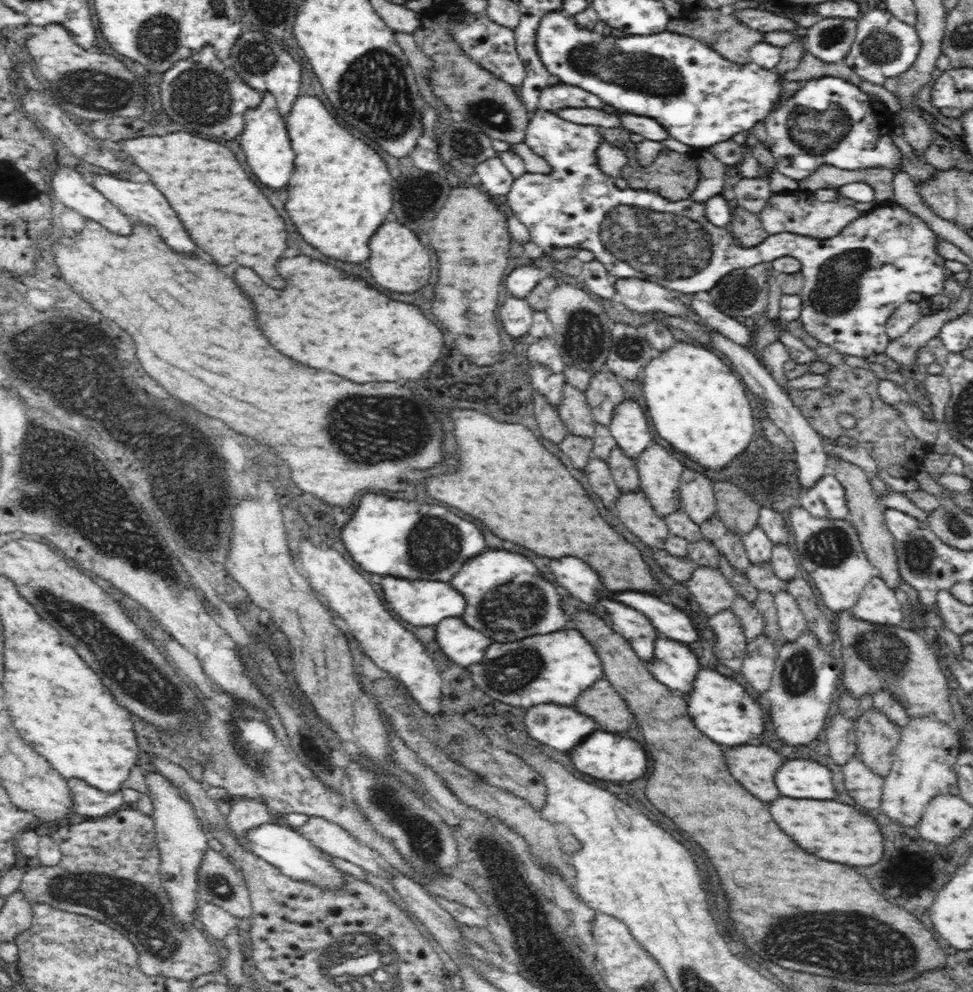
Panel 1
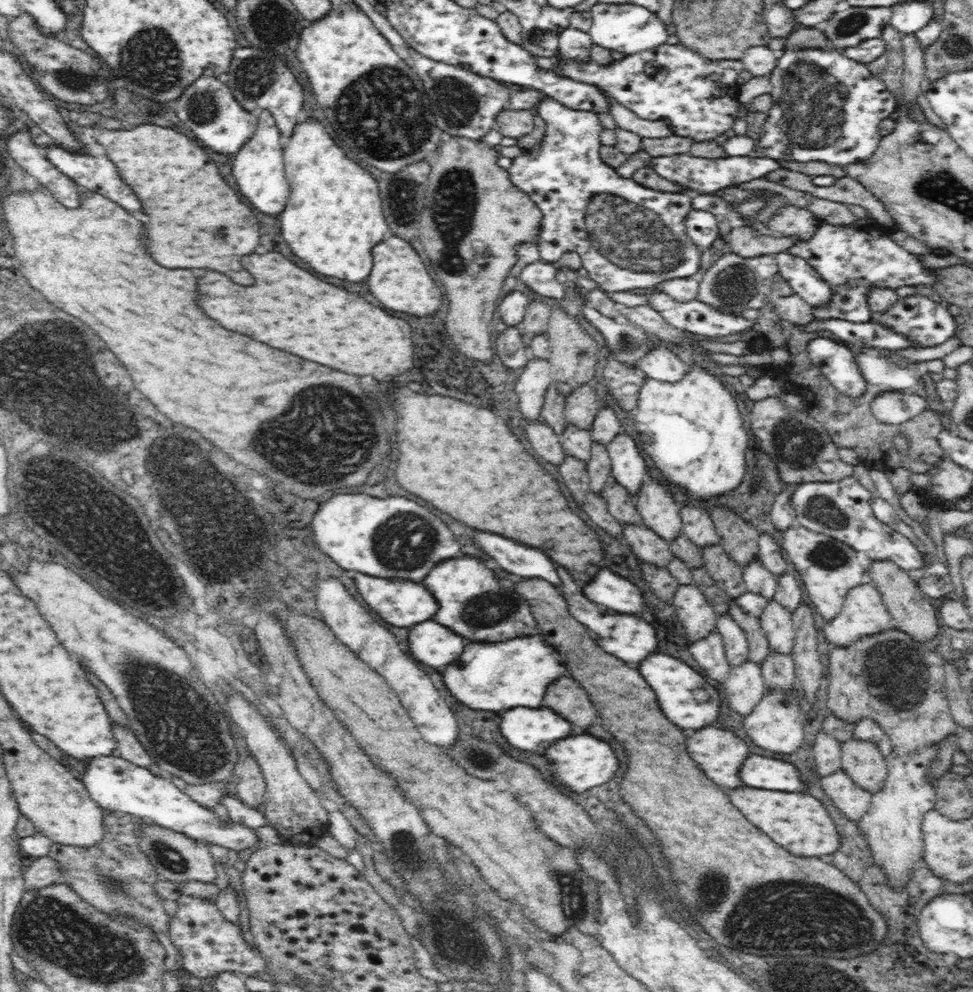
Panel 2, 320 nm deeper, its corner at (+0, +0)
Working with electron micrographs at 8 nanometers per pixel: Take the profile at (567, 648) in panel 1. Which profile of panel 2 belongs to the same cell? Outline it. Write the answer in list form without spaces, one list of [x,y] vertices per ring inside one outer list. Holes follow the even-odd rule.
[[[541,635],[511,638],[508,642],[490,642],[478,644],[468,642],[466,652],[446,666],[442,680],[448,692],[462,704],[472,710],[500,712],[516,706],[538,708],[542,696],[550,682],[556,682],[562,676],[570,676],[558,651],[550,646]]]

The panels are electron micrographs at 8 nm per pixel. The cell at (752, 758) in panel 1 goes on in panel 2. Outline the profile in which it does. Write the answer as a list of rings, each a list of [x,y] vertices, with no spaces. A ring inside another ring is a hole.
[[[712,725],[698,730],[688,730],[685,734],[688,734],[686,736],[686,750],[688,750],[690,758],[694,758],[694,762],[700,766],[700,770],[710,780],[714,780],[718,786],[726,786],[726,788],[742,786],[738,772],[746,757],[750,755],[744,740],[738,738],[732,731],[726,732],[726,730],[715,728]]]

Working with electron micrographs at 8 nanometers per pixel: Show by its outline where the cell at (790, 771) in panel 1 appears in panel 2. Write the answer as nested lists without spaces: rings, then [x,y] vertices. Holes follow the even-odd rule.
[[[748,755],[739,770],[740,778],[746,786],[764,790],[802,790],[802,775],[794,764],[764,758],[762,755]]]

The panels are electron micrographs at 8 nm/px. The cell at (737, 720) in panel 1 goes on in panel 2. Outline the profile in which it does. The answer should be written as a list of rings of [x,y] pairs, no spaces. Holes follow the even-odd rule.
[[[650,653],[635,666],[650,689],[656,694],[658,705],[670,722],[686,731],[698,730],[716,722],[720,715],[720,694],[709,679],[703,678],[683,660],[662,653]]]

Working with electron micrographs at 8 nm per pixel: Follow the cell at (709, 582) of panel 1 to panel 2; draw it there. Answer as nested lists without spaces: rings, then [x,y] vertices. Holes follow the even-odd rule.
[[[695,584],[679,585],[670,598],[675,608],[675,618],[684,628],[690,642],[698,642],[714,631],[718,614]]]

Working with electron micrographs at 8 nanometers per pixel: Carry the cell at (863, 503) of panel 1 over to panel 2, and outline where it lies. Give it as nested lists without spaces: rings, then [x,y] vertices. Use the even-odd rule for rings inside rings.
[[[874,560],[868,572],[873,580],[872,584],[880,591],[885,607],[894,619],[896,629],[905,631],[910,638],[922,643],[932,640],[938,634],[939,604],[920,590],[919,573],[906,572],[888,560]]]

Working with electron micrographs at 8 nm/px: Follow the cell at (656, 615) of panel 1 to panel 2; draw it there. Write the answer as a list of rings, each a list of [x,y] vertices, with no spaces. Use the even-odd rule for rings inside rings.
[[[607,567],[598,569],[582,590],[586,598],[612,612],[636,616],[646,606],[643,591]]]

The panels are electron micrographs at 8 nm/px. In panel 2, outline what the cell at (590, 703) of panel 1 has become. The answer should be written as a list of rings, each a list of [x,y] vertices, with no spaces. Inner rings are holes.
[[[562,676],[550,686],[544,698],[544,706],[558,712],[568,722],[588,728],[600,721],[598,711],[590,701],[589,693],[571,676]]]

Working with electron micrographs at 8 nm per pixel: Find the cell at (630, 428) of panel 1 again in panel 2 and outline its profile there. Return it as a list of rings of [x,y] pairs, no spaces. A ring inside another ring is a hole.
[[[620,433],[606,447],[611,462],[611,475],[636,497],[648,475],[646,460],[640,455],[638,442],[626,433]]]

